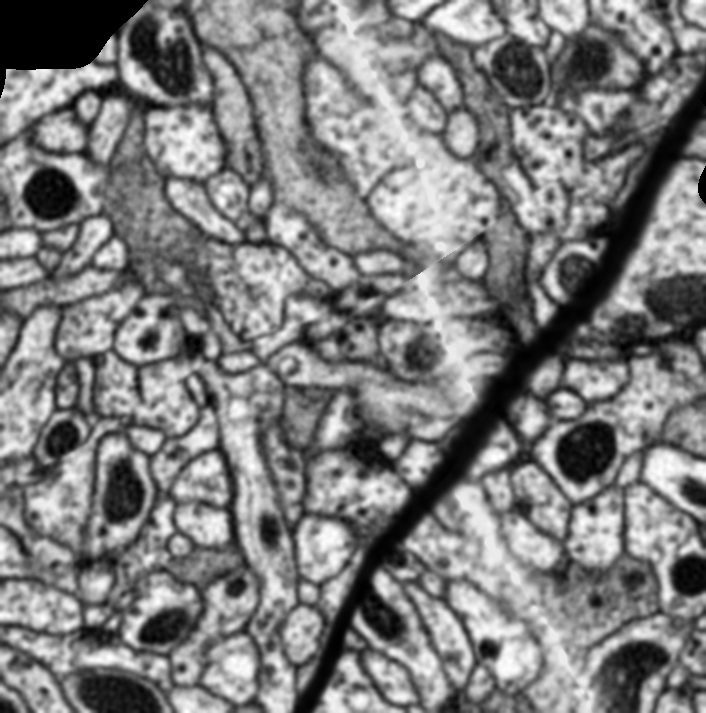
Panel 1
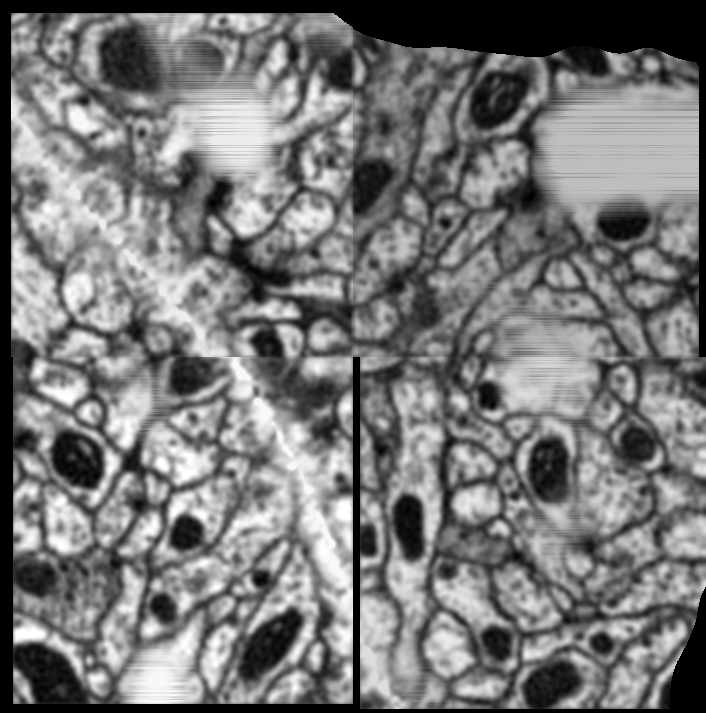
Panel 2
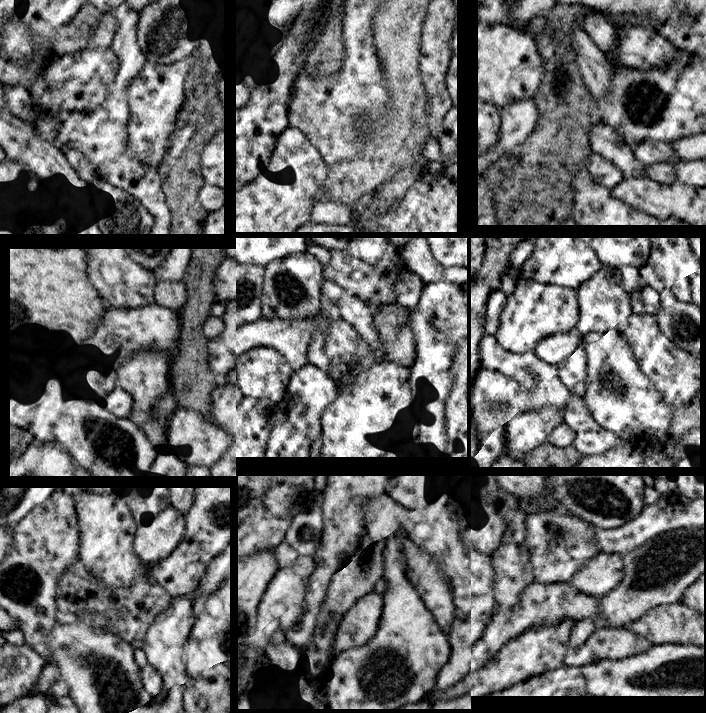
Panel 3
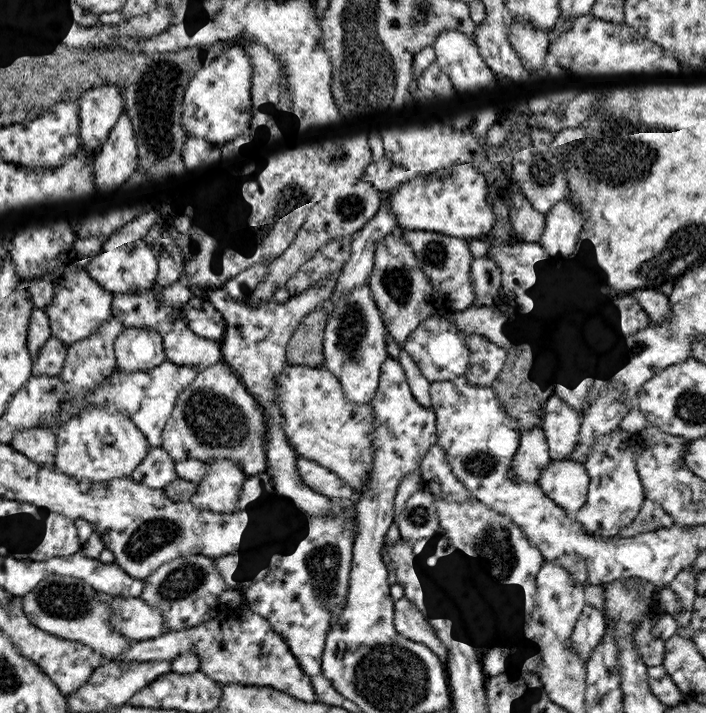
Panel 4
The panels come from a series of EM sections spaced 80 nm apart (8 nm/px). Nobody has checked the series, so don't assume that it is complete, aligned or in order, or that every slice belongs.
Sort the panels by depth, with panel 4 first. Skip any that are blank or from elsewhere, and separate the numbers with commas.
4, 3, 1, 2

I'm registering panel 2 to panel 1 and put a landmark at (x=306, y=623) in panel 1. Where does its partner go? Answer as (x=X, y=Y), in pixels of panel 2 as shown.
(x=374, y=606)

